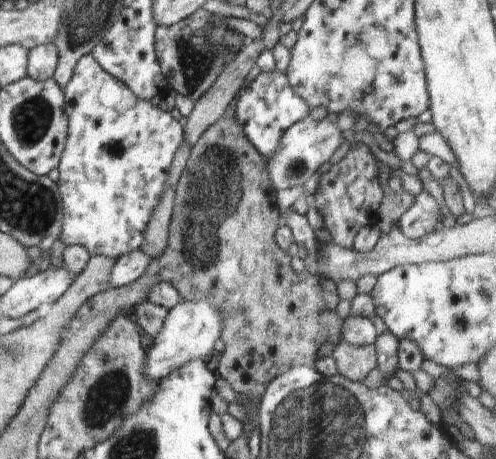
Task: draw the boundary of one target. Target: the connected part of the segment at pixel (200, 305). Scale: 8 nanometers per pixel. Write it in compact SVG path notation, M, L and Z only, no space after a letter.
M208 300L182 301L172 307L164 319L161 331L154 337L153 344L145 351L143 373L149 381L159 381L178 370L192 359L208 360L214 350L214 342L221 333L221 316Z

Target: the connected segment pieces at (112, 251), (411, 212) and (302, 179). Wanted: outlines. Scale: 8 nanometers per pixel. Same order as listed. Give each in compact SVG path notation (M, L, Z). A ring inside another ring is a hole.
M82 55L73 70L68 84L62 88L65 103L64 112L68 117L68 136L66 137L65 147L59 160L59 179L57 185L59 195L61 196L62 224L59 239L68 245L82 245L89 252L89 255L104 255L114 257L115 260L122 255L128 254L139 248L142 244L145 226L150 220L152 209L156 206L162 191L164 190L164 181L167 177L168 169L173 161L176 150L180 148L183 141L183 126L174 119L170 112L162 111L156 101L151 102L139 99L121 80L114 75L107 73L90 55Z
M423 188L412 206L400 216L397 227L409 239L417 239L435 230L440 208L438 202Z
M308 114L296 121L282 133L274 154L267 158L266 168L271 189L278 192L302 186L320 168L321 164L328 162L343 139L342 131L336 122L330 122L328 118L316 121Z

